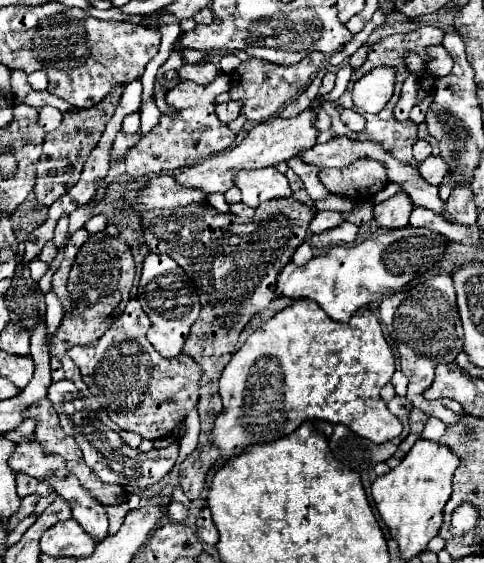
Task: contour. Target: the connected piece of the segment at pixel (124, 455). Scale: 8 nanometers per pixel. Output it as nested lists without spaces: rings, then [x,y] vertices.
[[[64,379],[64,381],[52,383],[48,387],[48,395],[46,397],[52,401],[54,411],[60,417],[62,431],[76,439],[76,443],[80,445],[80,449],[84,453],[86,465],[90,469],[94,469],[94,473],[98,475],[98,479],[102,483],[116,483],[116,485],[122,485],[122,487],[134,485],[138,489],[146,489],[146,487],[158,483],[174,467],[174,463],[178,459],[178,447],[180,447],[178,441],[174,441],[166,449],[156,449],[156,451],[152,449],[148,453],[142,453],[140,449],[128,447],[118,437],[118,433],[114,433],[112,429],[108,429],[106,425],[102,425],[96,419],[96,413],[90,407],[90,399],[84,397],[72,381]]]

